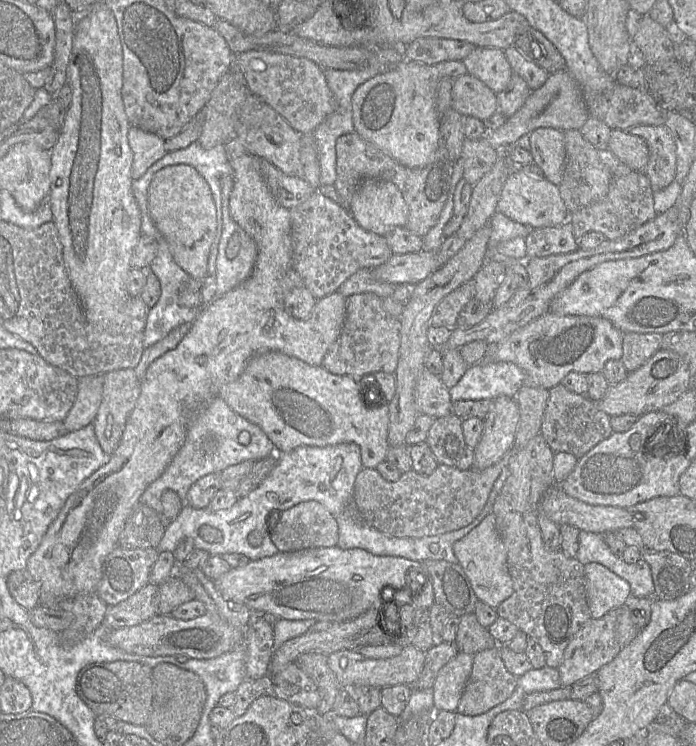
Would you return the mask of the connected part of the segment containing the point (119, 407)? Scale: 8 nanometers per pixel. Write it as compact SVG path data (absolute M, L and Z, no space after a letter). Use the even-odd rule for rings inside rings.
M187 322L172 330L164 339L144 349L139 364L135 368L118 369L104 374L102 401L97 415L93 420L96 438L101 448L112 454L121 440L127 419L135 407L140 394L141 380L150 364L167 351L177 347L192 327L192 322Z

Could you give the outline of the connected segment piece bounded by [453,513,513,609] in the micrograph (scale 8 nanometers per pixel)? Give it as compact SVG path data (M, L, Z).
M488 514L464 538L454 543L453 552L468 576L476 597L496 609L513 593L513 581L508 571L506 549L496 527L495 516Z

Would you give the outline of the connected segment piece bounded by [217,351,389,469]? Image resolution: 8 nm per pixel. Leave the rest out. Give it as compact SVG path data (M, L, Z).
M270 351L254 356L248 362L245 369L240 374L240 376L236 380L223 385L220 388L217 396L223 399L233 411L235 411L245 419L249 420L250 422L258 425L267 435L267 437L271 440L271 442L274 444L276 453L287 453L300 446L326 447L326 446L342 444L342 443L354 443L358 445L360 448L361 463L363 467L369 469L376 469L376 466L379 463L385 461L389 449L389 445L388 445L389 407L388 407L388 403L382 401L373 404L372 402L378 401L379 397L378 398L375 397L376 392L372 389L368 390L368 392L370 394L373 394L373 396L369 398L366 392L364 391L363 386L361 387L361 385L359 385L359 383L356 382L354 379L352 379L350 376L335 375L328 372L326 369L324 369L321 366L308 365L297 358L285 355L280 352Z

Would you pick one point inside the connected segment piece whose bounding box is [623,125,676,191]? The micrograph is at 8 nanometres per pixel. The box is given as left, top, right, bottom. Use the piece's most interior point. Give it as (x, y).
(660, 169)

